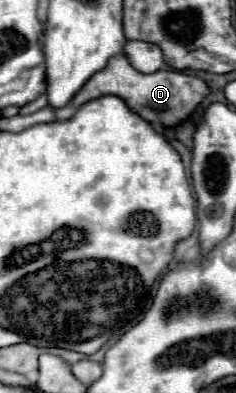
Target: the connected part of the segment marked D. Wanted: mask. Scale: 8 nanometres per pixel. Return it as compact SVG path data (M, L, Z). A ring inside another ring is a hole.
M113 56L107 68L97 72L65 108L55 110L57 120L69 120L85 102L107 94L119 96L121 100L125 100L131 112L139 114L157 130L163 130L163 128L177 128L179 124L189 120L191 114L197 110L197 106L203 102L203 98L209 94L209 86L205 80L183 74L179 70L157 70L155 74L143 74L129 64L127 56Z

